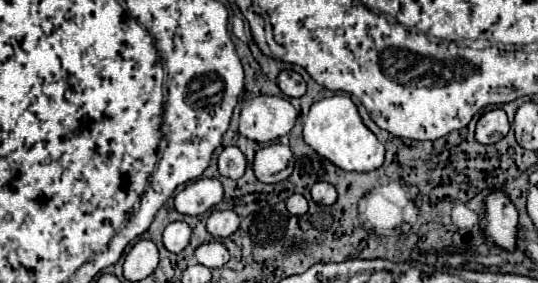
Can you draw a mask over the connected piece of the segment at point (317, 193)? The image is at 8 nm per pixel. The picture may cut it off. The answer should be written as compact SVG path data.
M315 183L313 189L311 189L311 197L315 203L321 203L321 205L333 205L337 201L337 191L331 183Z

